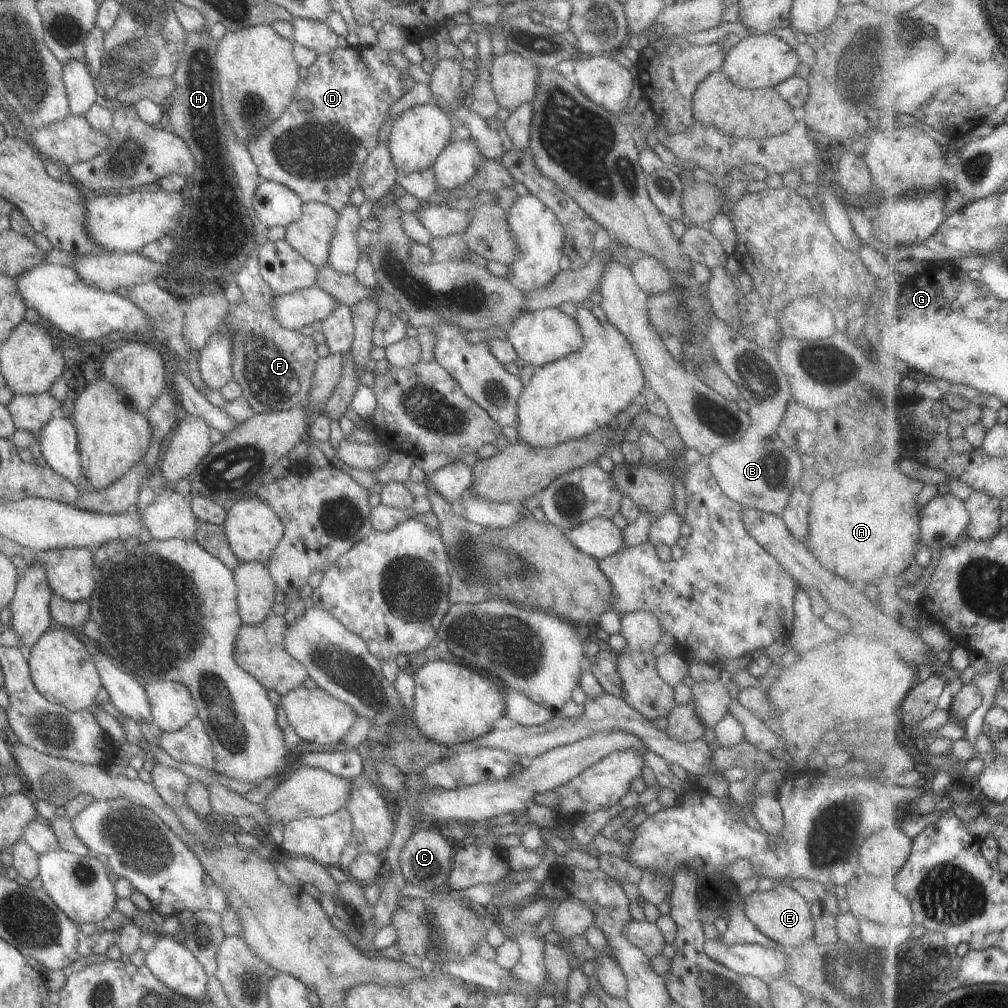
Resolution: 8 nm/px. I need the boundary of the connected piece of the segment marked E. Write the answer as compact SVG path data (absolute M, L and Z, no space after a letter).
M779 882L766 891L756 889L744 897L742 902L744 915L761 934L768 936L781 947L791 948L812 938L813 921L808 903L788 884L780 885Z

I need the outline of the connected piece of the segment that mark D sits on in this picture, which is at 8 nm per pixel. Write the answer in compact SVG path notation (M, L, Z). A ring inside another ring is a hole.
M383 23L377 32L377 40L375 40L373 46L361 47L357 44L352 44L347 47L339 47L337 45L336 48L333 48L330 52L317 55L315 62L308 68L302 70L301 78L294 91L294 100L281 112L281 115L275 121L272 121L263 131L256 133L253 141L245 144L246 150L255 166L259 178L264 181L272 181L281 184L284 188L289 188L289 190L301 200L302 204L308 201L316 201L325 204L335 213L339 213L348 204L349 195L352 190L358 186L356 179L358 178L361 164L366 160L368 153L378 144L377 131L384 119L387 118L389 107L407 92L406 88L403 86L403 82L401 82L402 76L400 75L400 71L390 63L388 58L389 52L398 52L403 49L403 46L407 43L406 38L406 32L402 28ZM302 100L311 102L310 113L299 112L298 105Z

